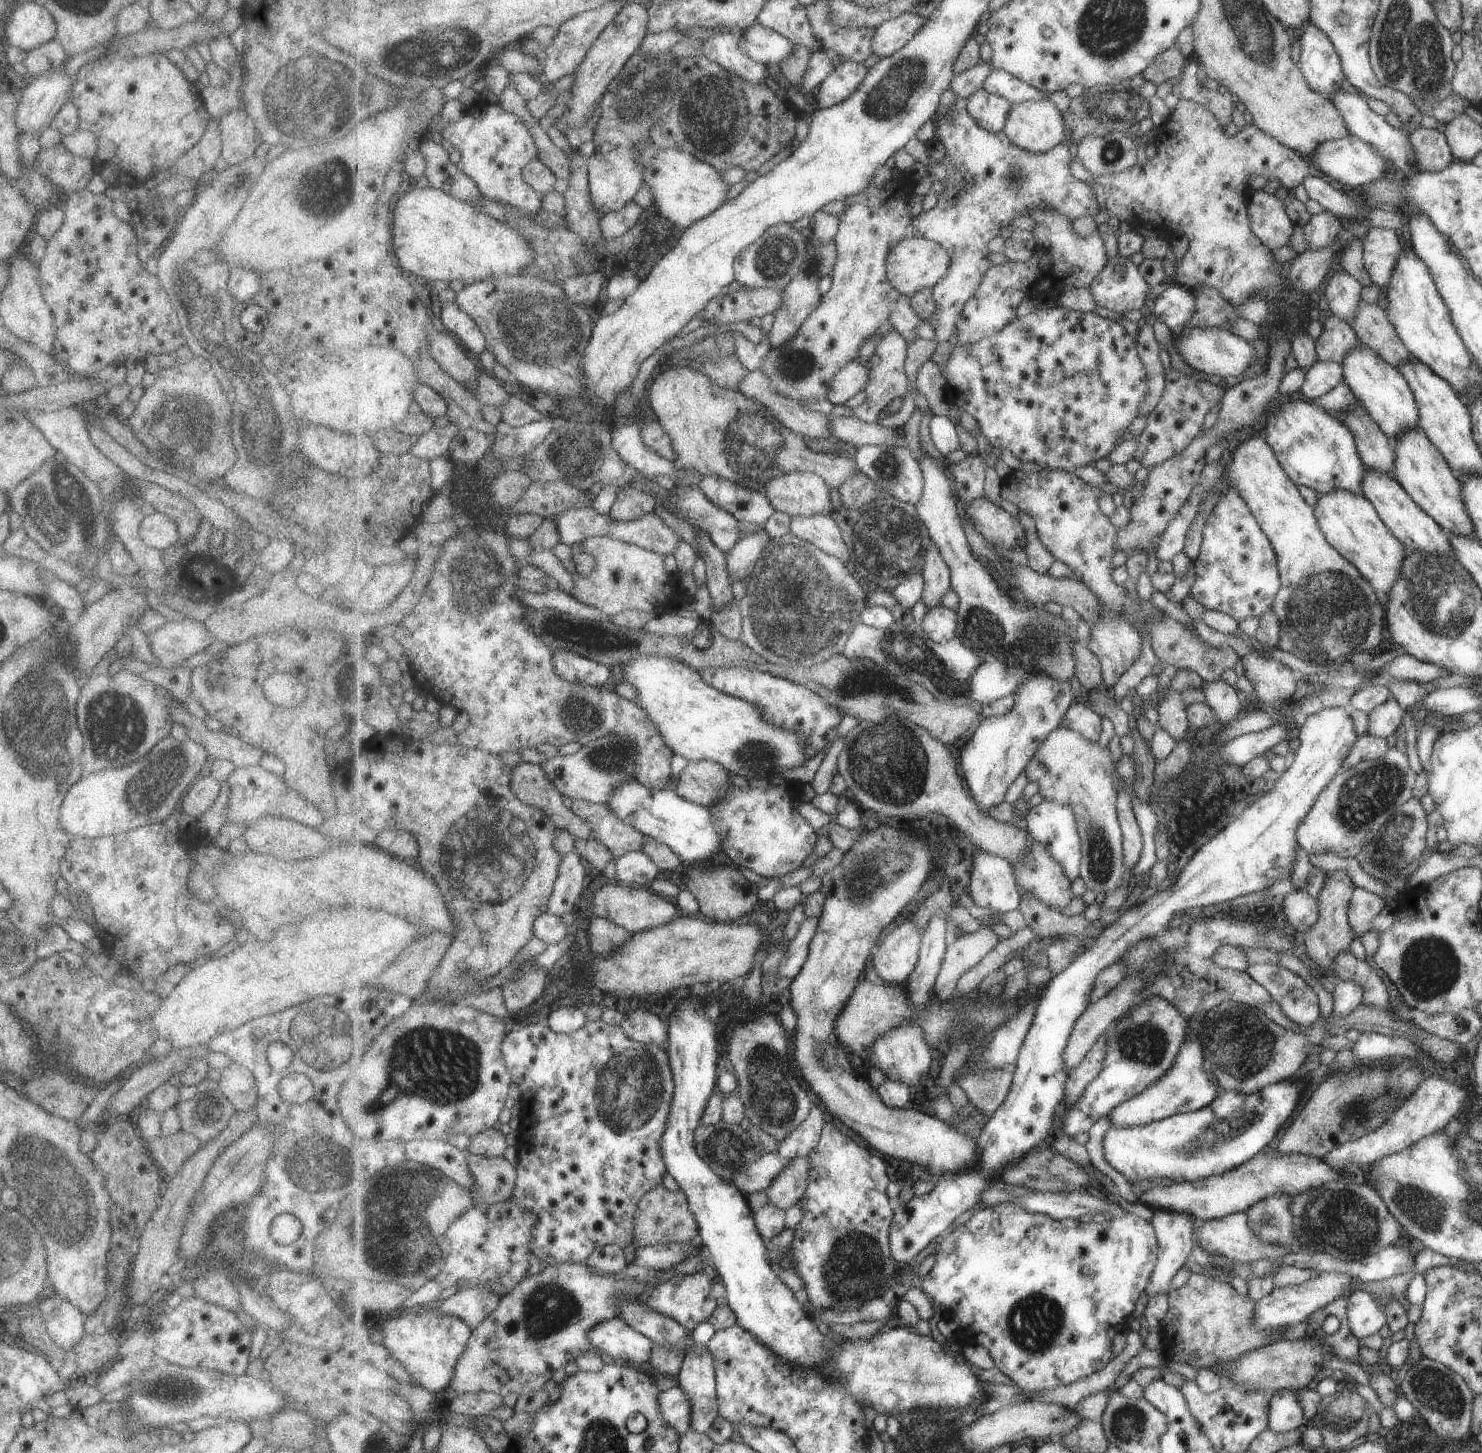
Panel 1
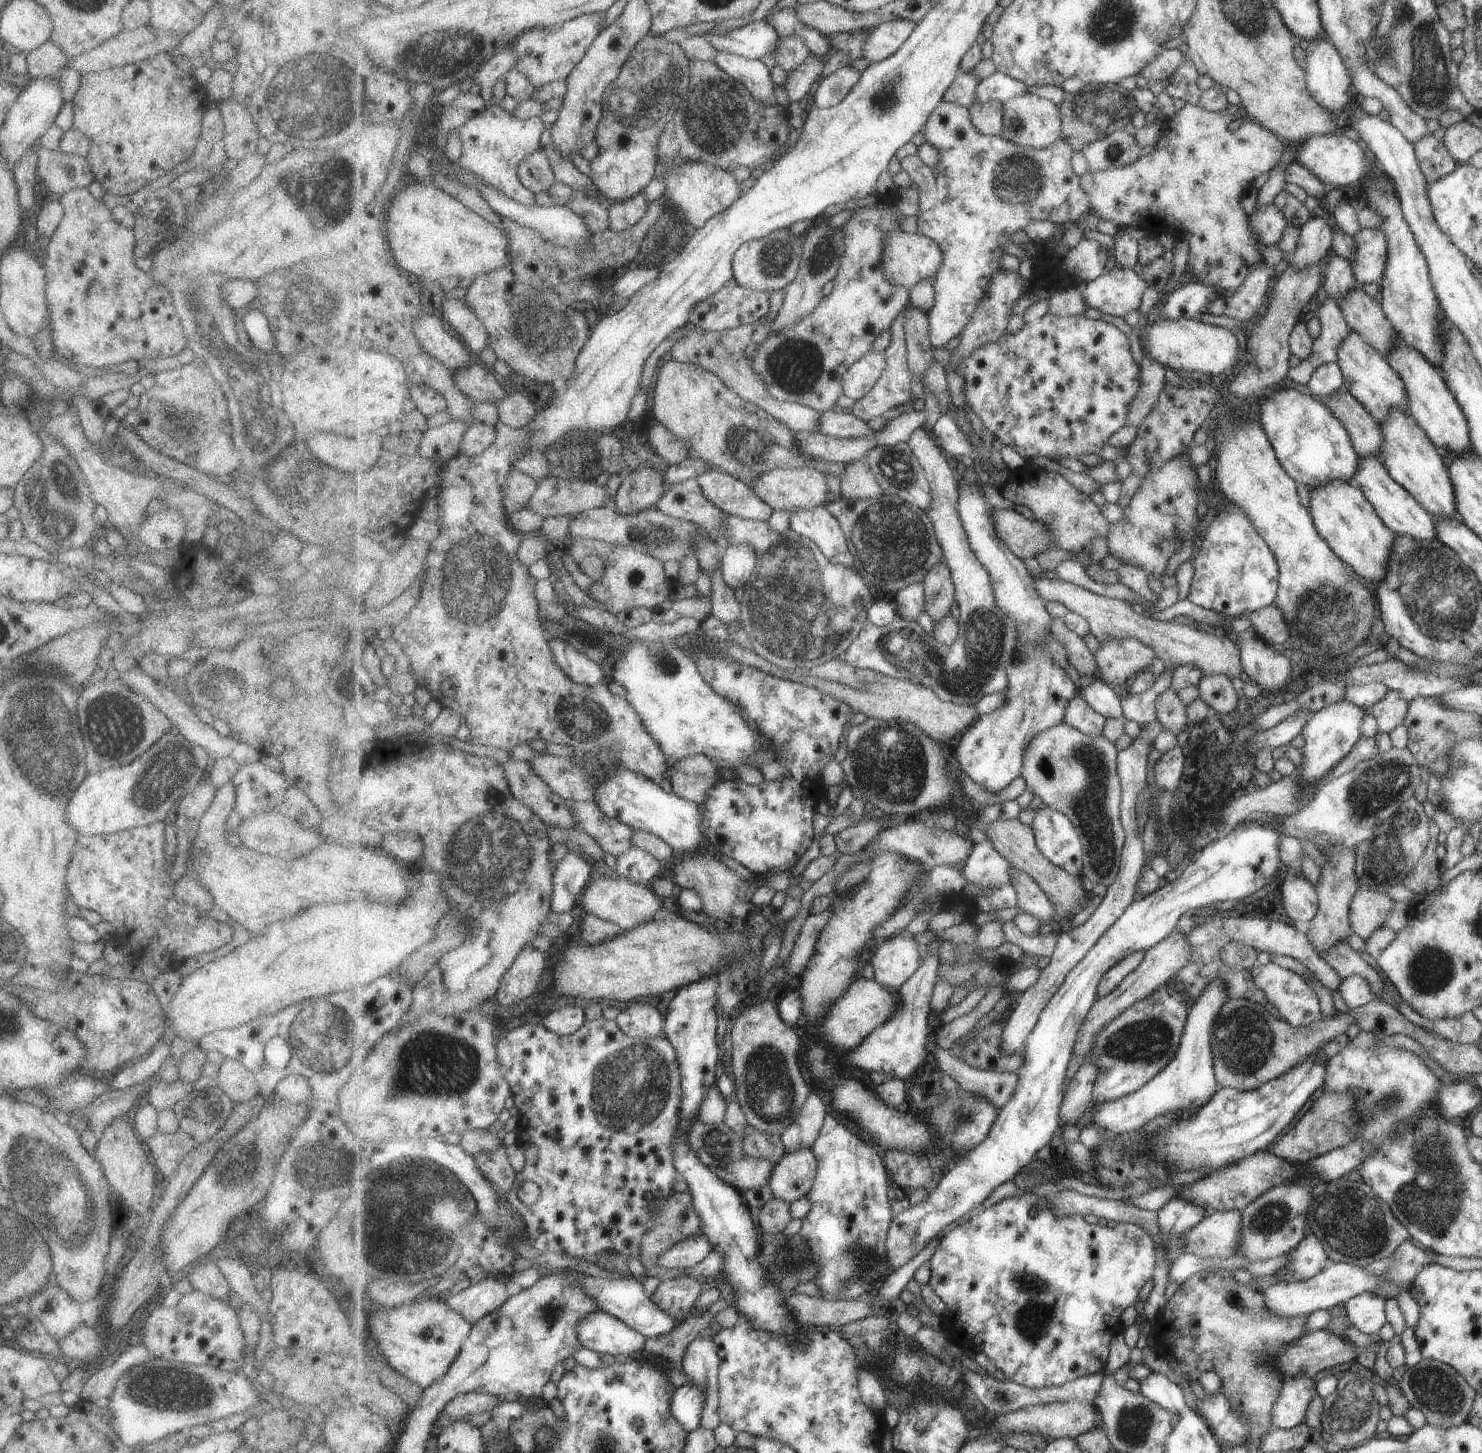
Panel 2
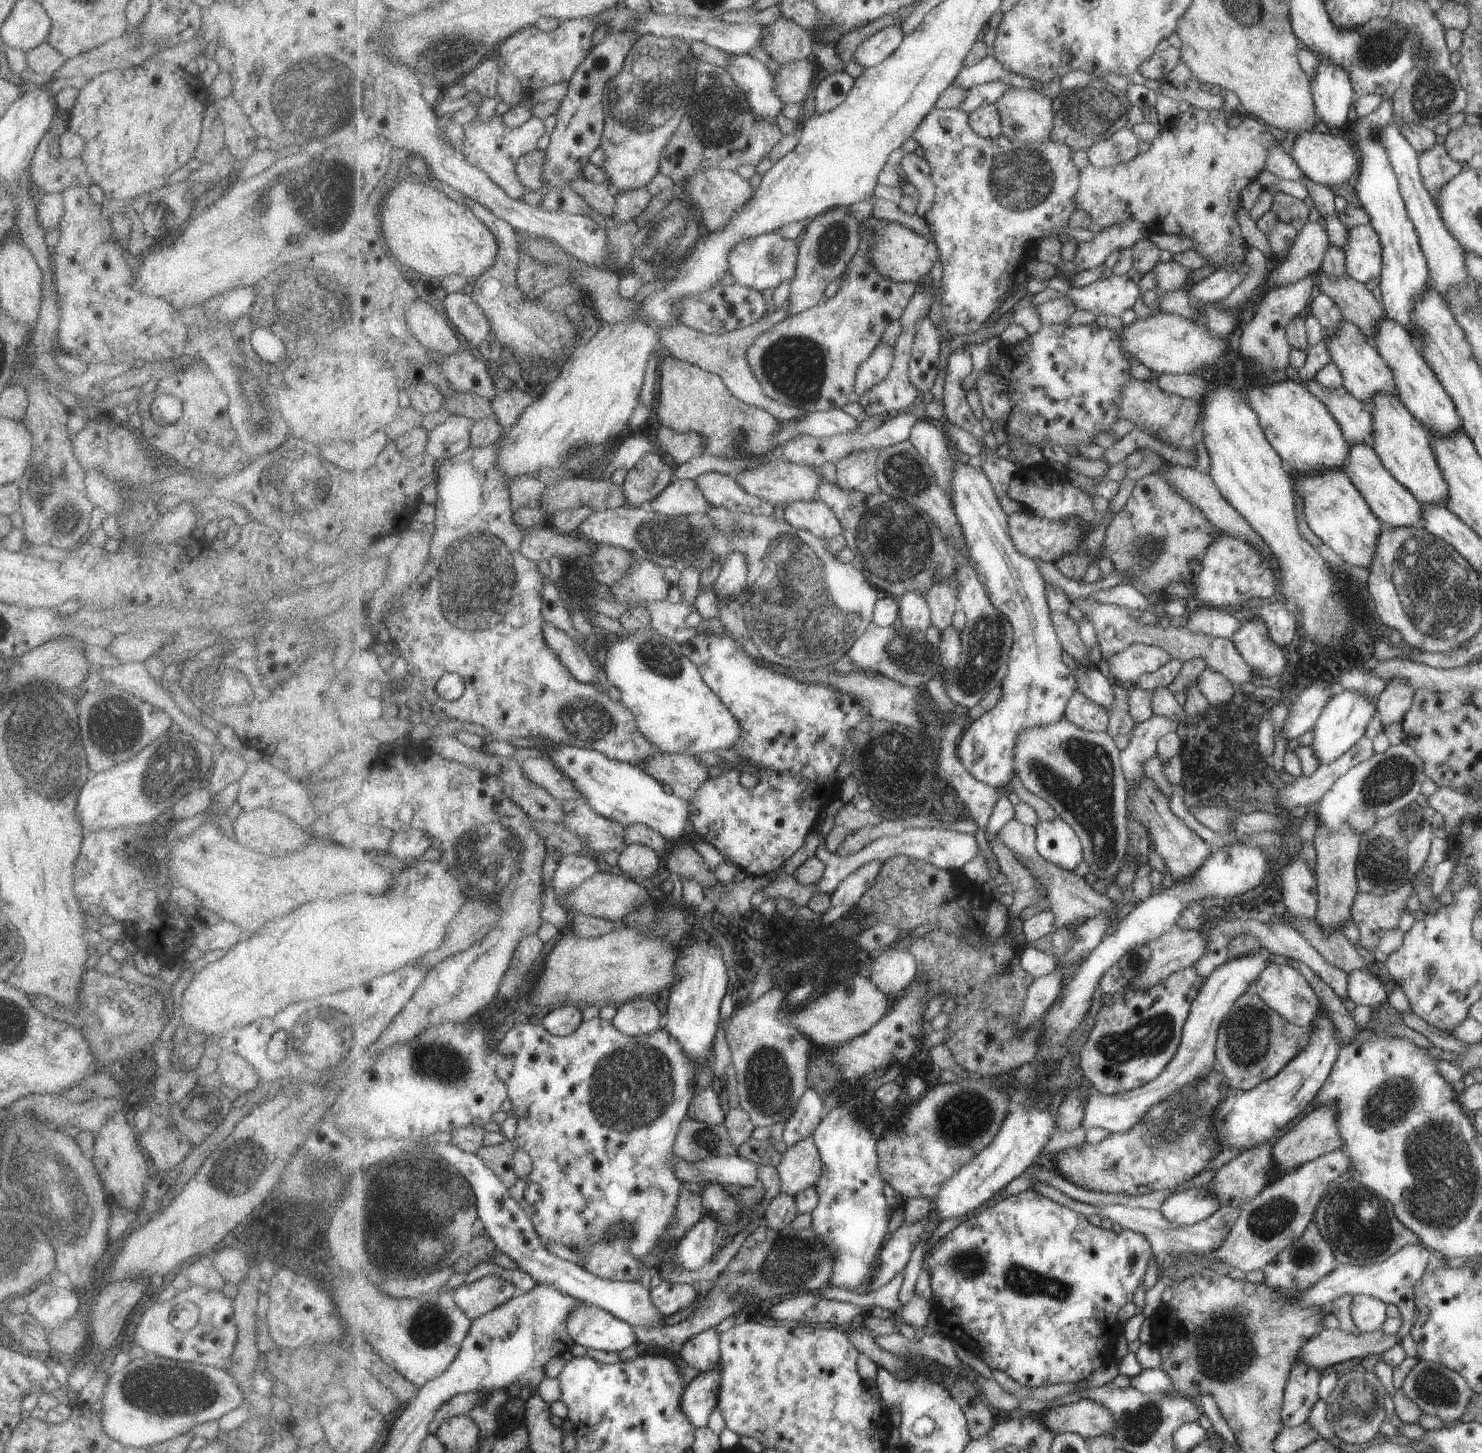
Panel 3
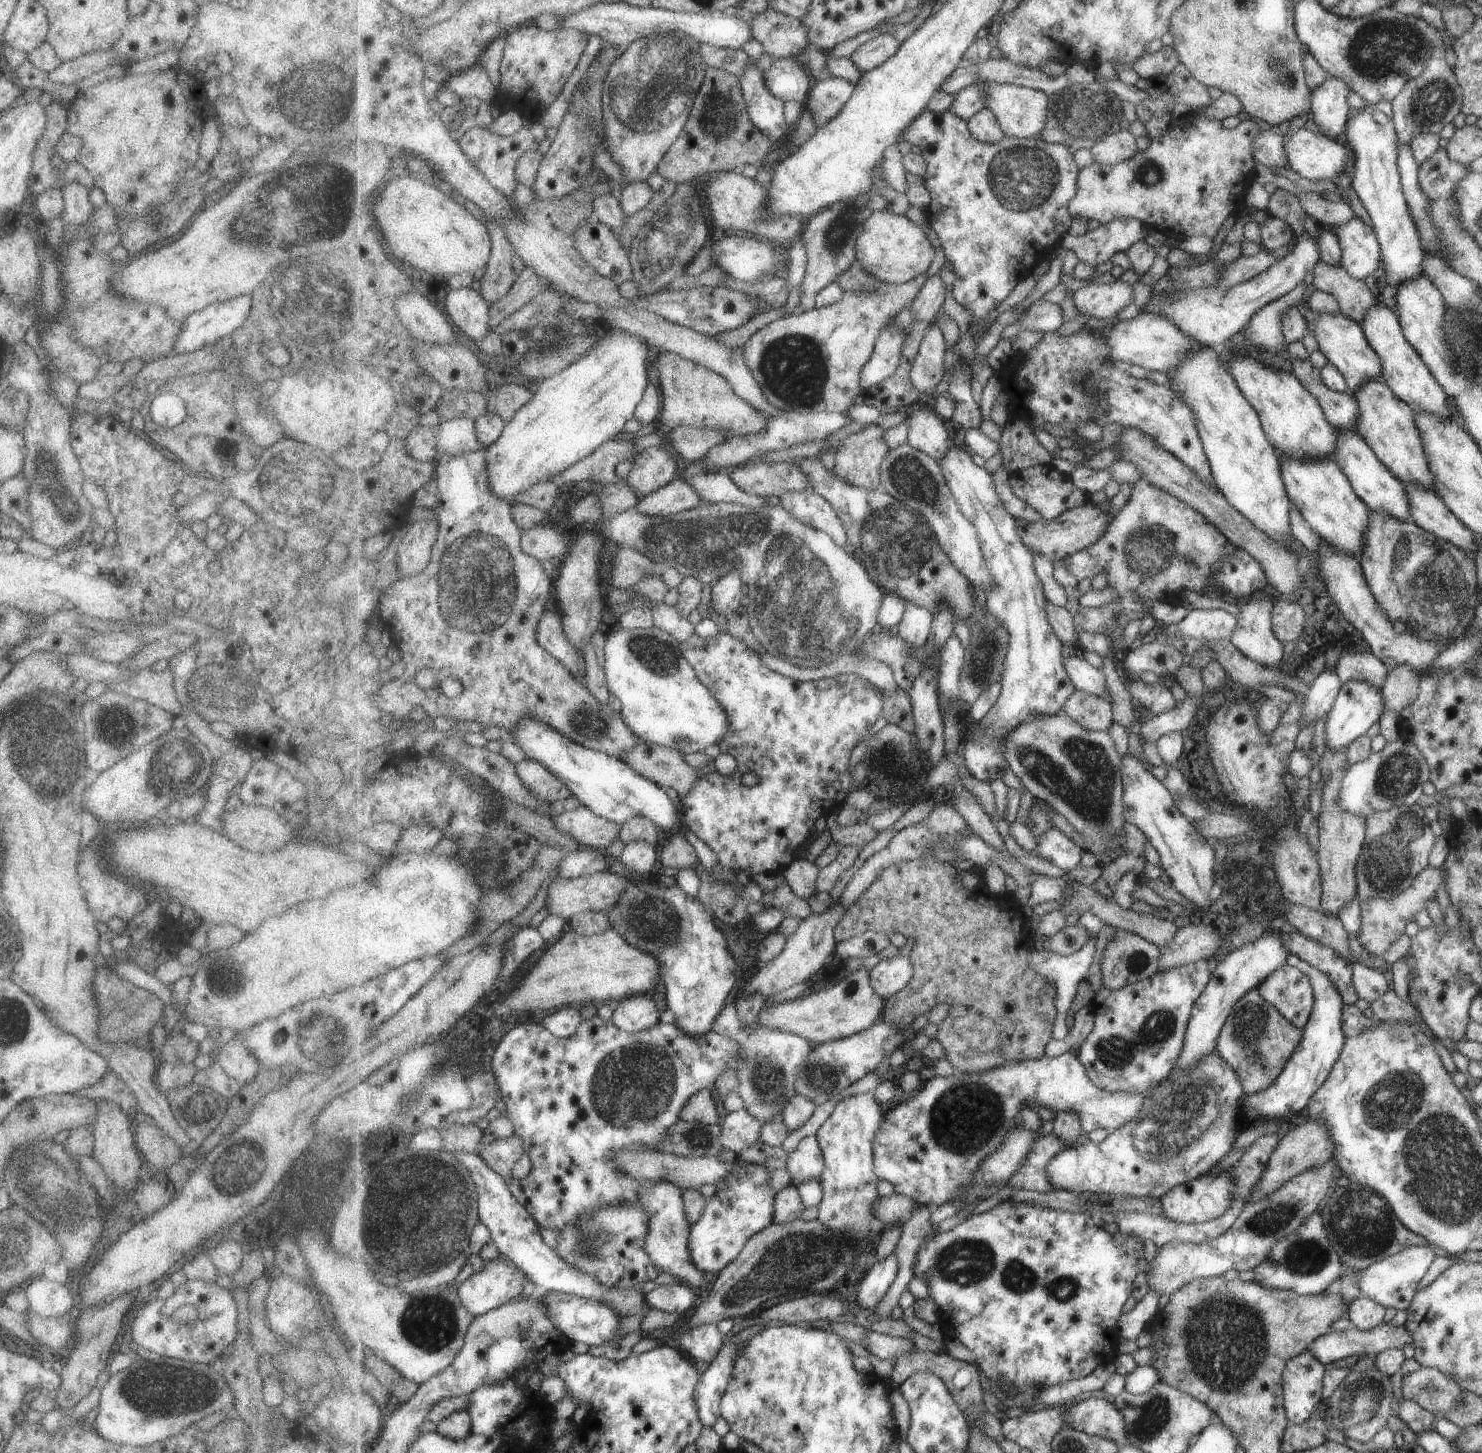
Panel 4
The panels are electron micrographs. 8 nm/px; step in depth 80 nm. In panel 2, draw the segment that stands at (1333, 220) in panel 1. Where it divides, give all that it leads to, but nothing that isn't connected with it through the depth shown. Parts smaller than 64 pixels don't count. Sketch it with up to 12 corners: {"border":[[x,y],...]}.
{"border":[[1319,212],[1301,227],[1296,270],[1325,260],[1335,225]]}

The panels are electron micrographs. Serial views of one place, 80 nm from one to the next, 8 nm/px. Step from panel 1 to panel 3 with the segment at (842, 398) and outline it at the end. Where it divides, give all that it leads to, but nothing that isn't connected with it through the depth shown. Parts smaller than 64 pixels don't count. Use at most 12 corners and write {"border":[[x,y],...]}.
{"border":[[881,343],[858,368],[856,399],[888,378],[895,346]]}

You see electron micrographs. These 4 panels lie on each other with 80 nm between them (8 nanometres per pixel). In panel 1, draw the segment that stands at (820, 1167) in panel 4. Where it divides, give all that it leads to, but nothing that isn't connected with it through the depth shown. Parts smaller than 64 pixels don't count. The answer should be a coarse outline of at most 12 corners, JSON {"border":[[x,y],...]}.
{"border":[[809,1156],[767,1191],[769,1203],[786,1211],[801,1205],[810,1187]]}

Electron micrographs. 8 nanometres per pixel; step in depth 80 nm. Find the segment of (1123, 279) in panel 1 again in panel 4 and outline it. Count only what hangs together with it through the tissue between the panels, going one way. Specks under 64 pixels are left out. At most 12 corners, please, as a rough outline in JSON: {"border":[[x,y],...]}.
{"border":[[1095,283],[1074,295],[1085,316],[1109,319],[1134,302],[1135,284]]}

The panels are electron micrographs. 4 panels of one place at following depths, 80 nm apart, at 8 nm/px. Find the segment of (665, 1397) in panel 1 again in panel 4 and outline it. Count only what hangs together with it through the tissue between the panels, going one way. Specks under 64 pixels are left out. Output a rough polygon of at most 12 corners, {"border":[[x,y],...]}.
{"border":[[748,1326],[725,1344],[694,1398],[700,1420],[714,1427],[738,1354],[767,1326]]}

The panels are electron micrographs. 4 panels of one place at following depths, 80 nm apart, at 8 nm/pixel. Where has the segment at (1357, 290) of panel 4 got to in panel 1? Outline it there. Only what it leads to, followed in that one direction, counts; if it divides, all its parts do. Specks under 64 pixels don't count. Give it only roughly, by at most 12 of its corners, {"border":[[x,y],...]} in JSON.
{"border":[[1361,300],[1348,322],[1394,368],[1410,352],[1388,314]]}

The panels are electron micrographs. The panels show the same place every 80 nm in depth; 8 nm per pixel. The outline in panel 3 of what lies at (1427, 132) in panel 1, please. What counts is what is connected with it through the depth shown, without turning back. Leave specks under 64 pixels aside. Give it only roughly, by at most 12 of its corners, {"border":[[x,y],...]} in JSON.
{"border":[[1442,144],[1418,154],[1424,185],[1441,192],[1466,165]]}

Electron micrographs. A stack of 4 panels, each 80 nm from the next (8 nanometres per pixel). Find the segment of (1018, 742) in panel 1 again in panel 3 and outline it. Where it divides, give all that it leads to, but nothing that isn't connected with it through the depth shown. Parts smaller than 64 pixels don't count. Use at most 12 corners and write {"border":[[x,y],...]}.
{"border":[[957,461],[954,503],[993,604],[1015,630],[1004,698],[958,756],[1018,776],[1018,740],[1079,692],[1038,561],[986,472]]}

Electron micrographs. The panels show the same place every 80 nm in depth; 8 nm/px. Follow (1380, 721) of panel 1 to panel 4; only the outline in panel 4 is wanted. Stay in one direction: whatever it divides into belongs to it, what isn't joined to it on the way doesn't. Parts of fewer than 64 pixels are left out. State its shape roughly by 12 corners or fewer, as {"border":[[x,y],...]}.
{"border":[[1391,664],[1380,690],[1385,711],[1399,715],[1418,697],[1420,676]]}

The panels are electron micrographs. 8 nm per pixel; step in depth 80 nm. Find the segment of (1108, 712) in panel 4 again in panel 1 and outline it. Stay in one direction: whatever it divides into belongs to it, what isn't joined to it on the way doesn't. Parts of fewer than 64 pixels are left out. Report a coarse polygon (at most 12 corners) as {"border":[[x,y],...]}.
{"border":[[1076,702],[1063,726],[1098,742],[1104,713]]}

